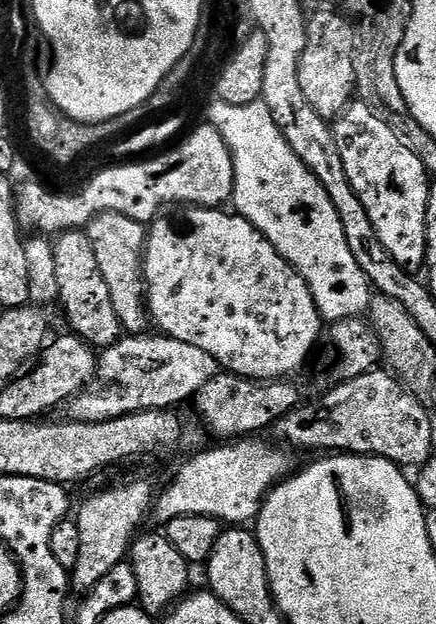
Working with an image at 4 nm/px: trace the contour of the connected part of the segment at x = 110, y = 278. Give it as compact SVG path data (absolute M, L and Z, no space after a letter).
M107 211L91 220L87 230L93 242L95 257L99 261L99 273L103 273L103 281L107 281L107 290L111 293L111 305L115 305L115 317L119 317L122 328L130 336L146 334L151 327L143 270L146 224L131 221L131 217L123 217L114 211Z

